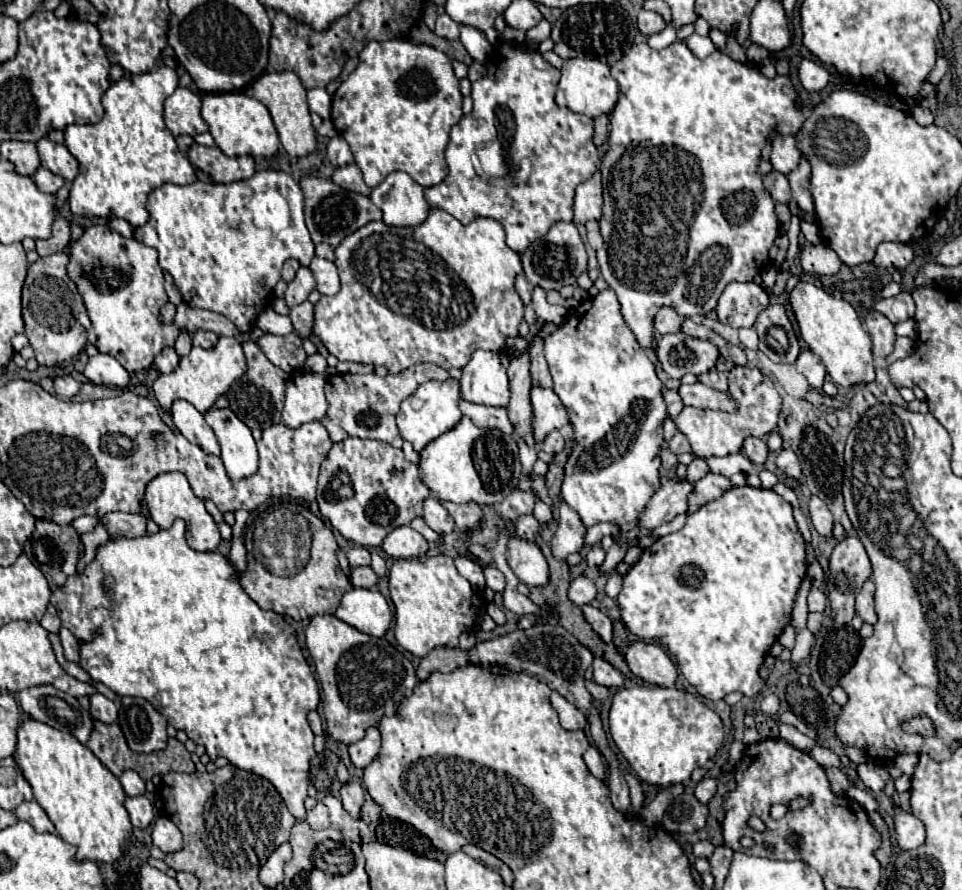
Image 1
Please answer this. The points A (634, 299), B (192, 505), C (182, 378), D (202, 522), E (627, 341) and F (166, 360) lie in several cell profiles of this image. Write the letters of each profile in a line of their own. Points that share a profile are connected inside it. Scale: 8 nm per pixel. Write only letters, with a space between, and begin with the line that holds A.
A
B D
C
E
F

